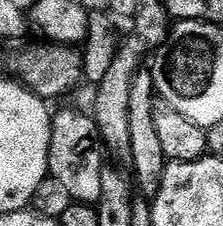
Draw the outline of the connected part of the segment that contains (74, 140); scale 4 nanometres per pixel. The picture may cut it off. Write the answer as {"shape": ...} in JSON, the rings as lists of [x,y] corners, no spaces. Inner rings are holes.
{"shape":[[[55,110],[51,119],[51,139],[49,140],[49,160],[47,161],[47,172],[50,178],[60,182],[62,187],[69,192],[72,202],[80,202],[86,206],[95,206],[101,200],[101,172],[105,165],[105,154],[103,148],[103,142],[99,139],[99,129],[95,123],[94,117],[90,113],[82,114],[79,110]]]}

